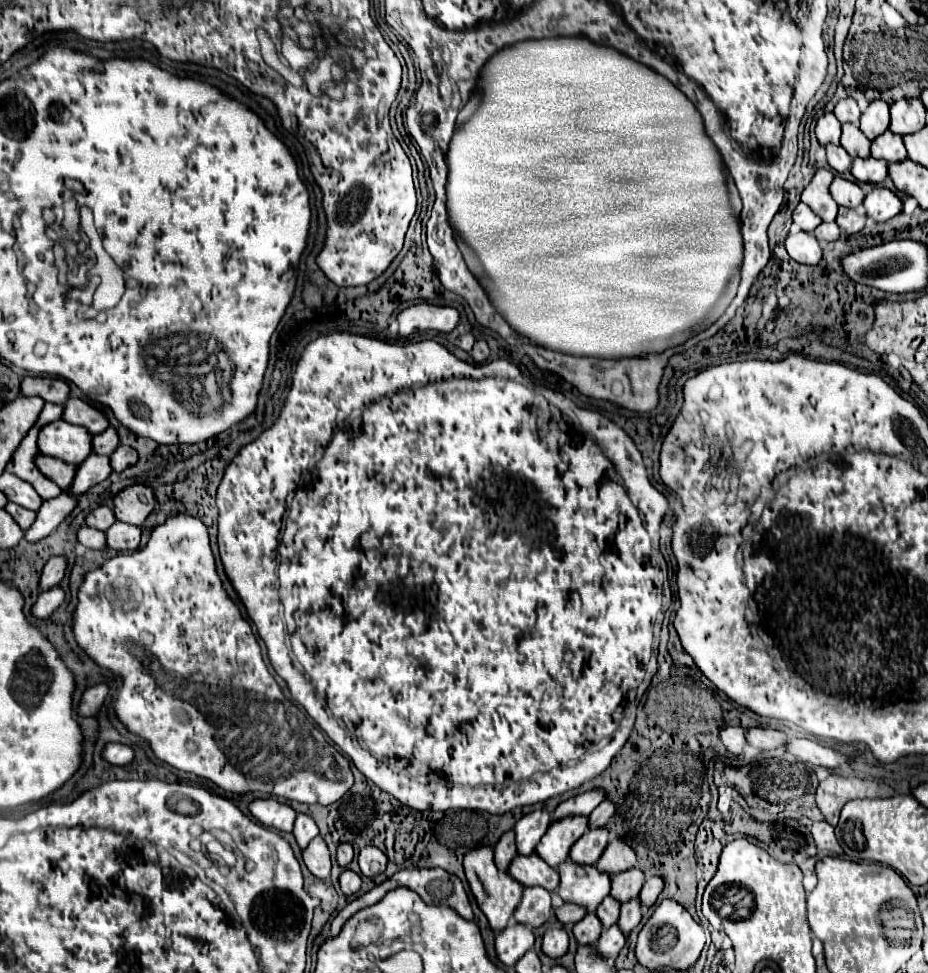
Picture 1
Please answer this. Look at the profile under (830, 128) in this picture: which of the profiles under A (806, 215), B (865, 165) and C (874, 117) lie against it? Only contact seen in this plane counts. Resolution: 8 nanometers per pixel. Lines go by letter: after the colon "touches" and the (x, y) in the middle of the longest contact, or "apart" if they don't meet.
A: apart
B: apart
C: apart

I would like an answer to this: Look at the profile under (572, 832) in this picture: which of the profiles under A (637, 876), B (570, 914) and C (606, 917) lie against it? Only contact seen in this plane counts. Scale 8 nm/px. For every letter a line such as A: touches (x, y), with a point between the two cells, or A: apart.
A: apart
B: apart
C: apart

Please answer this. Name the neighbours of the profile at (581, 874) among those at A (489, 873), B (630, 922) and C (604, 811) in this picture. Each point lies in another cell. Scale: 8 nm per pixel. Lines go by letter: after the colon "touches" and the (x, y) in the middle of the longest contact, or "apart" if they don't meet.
A: apart
B: apart
C: apart

